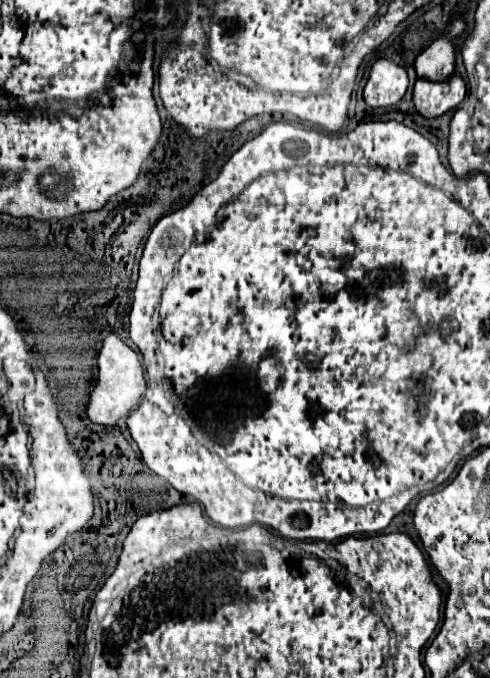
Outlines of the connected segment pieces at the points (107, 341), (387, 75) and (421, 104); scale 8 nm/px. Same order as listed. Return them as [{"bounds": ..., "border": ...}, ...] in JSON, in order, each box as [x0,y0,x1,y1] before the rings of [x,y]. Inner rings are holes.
[{"bounds":[86,334,146,426],"border":[[[110,334],[104,338],[102,350],[98,354],[98,368],[100,368],[98,404],[88,404],[86,412],[92,422],[104,424],[104,426],[114,426],[122,418],[126,418],[128,412],[132,412],[138,406],[138,402],[146,390],[142,364],[140,364],[138,354],[128,344],[124,344],[116,334]]]},{"bounds":[364,58,408,108],"border":[[[380,58],[372,64],[370,78],[364,86],[364,100],[372,108],[392,106],[402,100],[408,88],[408,74],[394,60]]]},{"bounds":[414,72,466,118],"border":[[[454,72],[444,82],[430,82],[418,78],[414,86],[414,106],[426,118],[436,118],[456,108],[464,100],[464,96],[466,84],[458,72]]]}]

